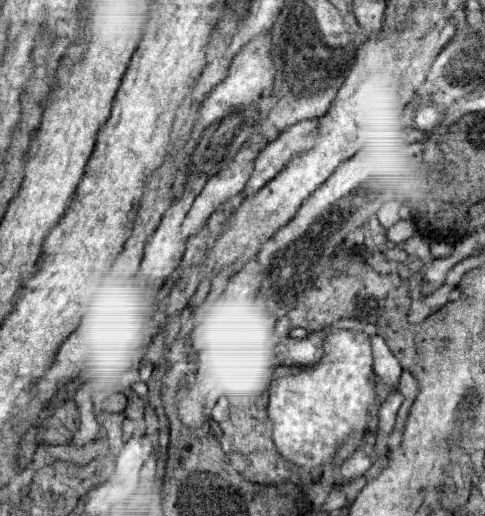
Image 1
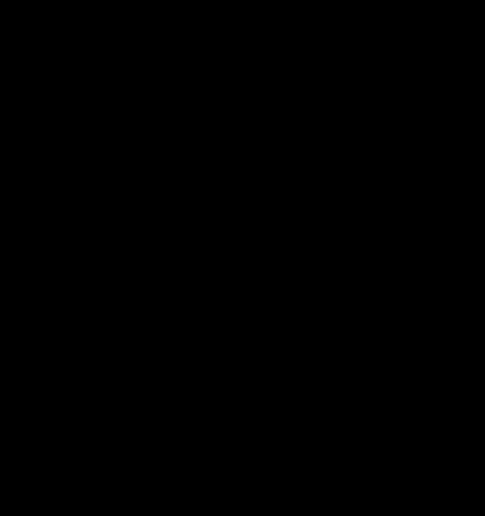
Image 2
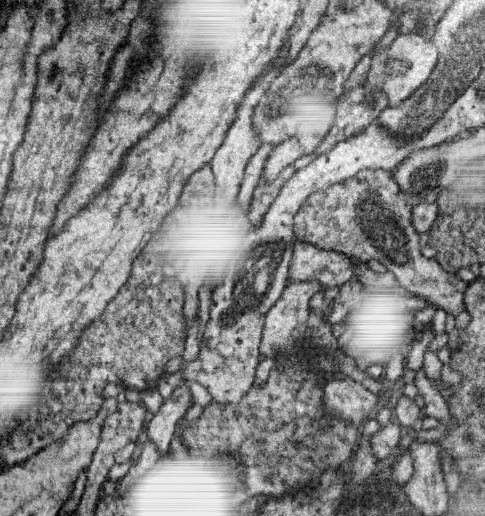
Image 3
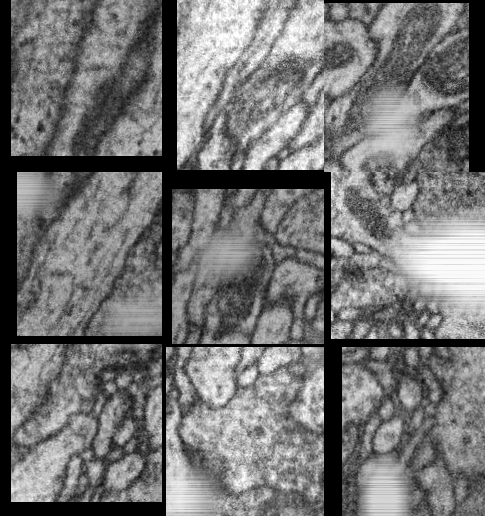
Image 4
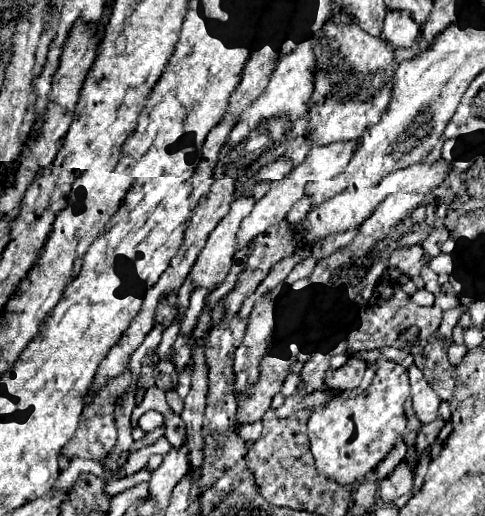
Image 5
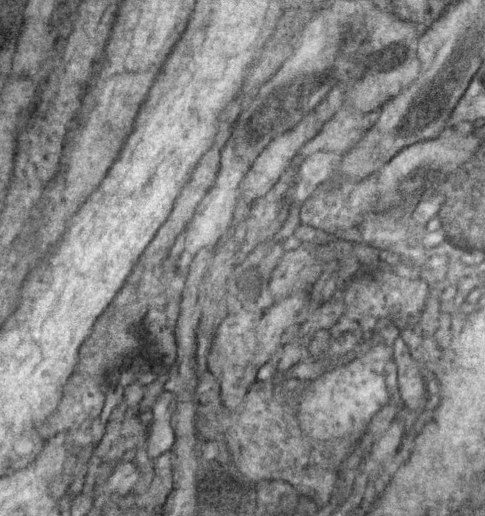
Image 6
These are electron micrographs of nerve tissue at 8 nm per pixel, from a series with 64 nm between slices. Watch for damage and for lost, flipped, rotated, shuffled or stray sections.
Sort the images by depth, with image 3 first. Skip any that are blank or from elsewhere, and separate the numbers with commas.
3, 4, 6, 5, 1

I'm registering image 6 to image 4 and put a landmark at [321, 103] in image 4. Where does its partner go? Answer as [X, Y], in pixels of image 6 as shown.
[345, 105]

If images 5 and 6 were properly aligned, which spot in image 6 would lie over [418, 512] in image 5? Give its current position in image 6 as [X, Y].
[403, 485]

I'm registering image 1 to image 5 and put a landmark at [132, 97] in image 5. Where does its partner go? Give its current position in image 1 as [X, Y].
[103, 83]

